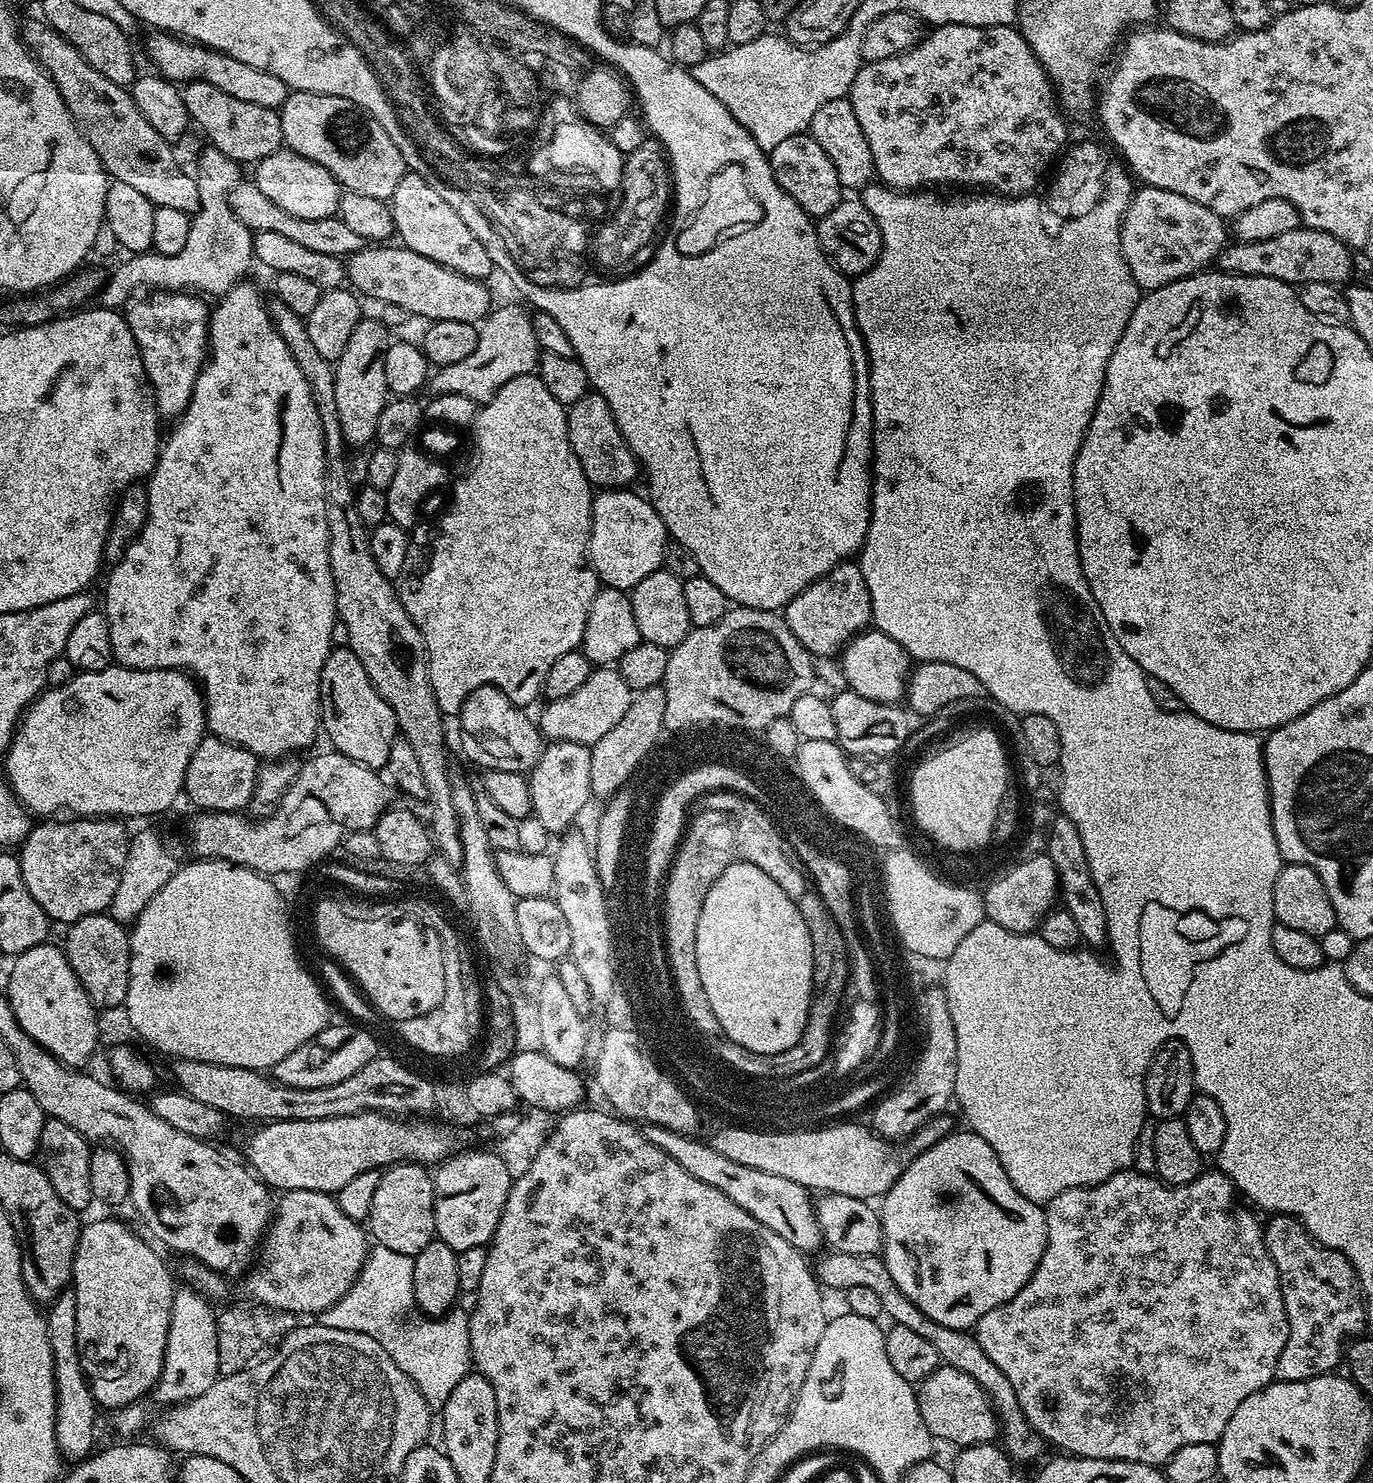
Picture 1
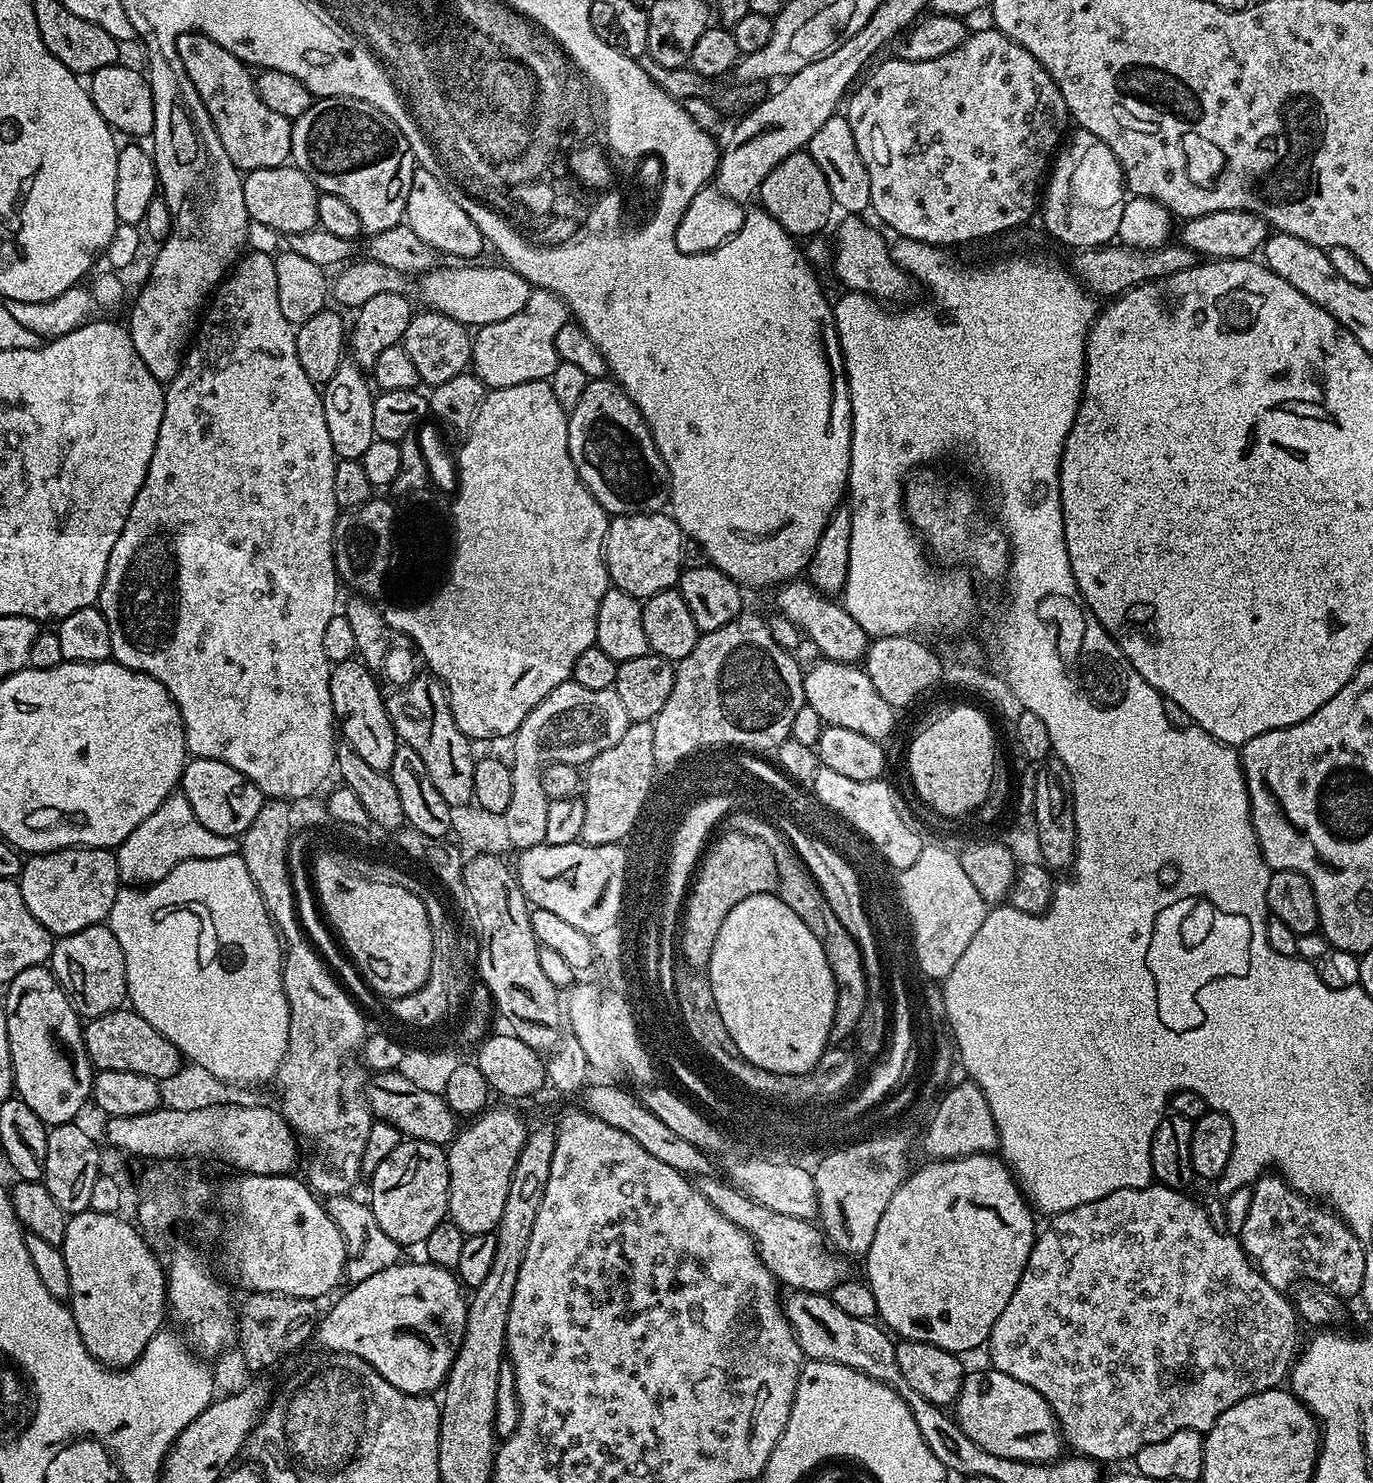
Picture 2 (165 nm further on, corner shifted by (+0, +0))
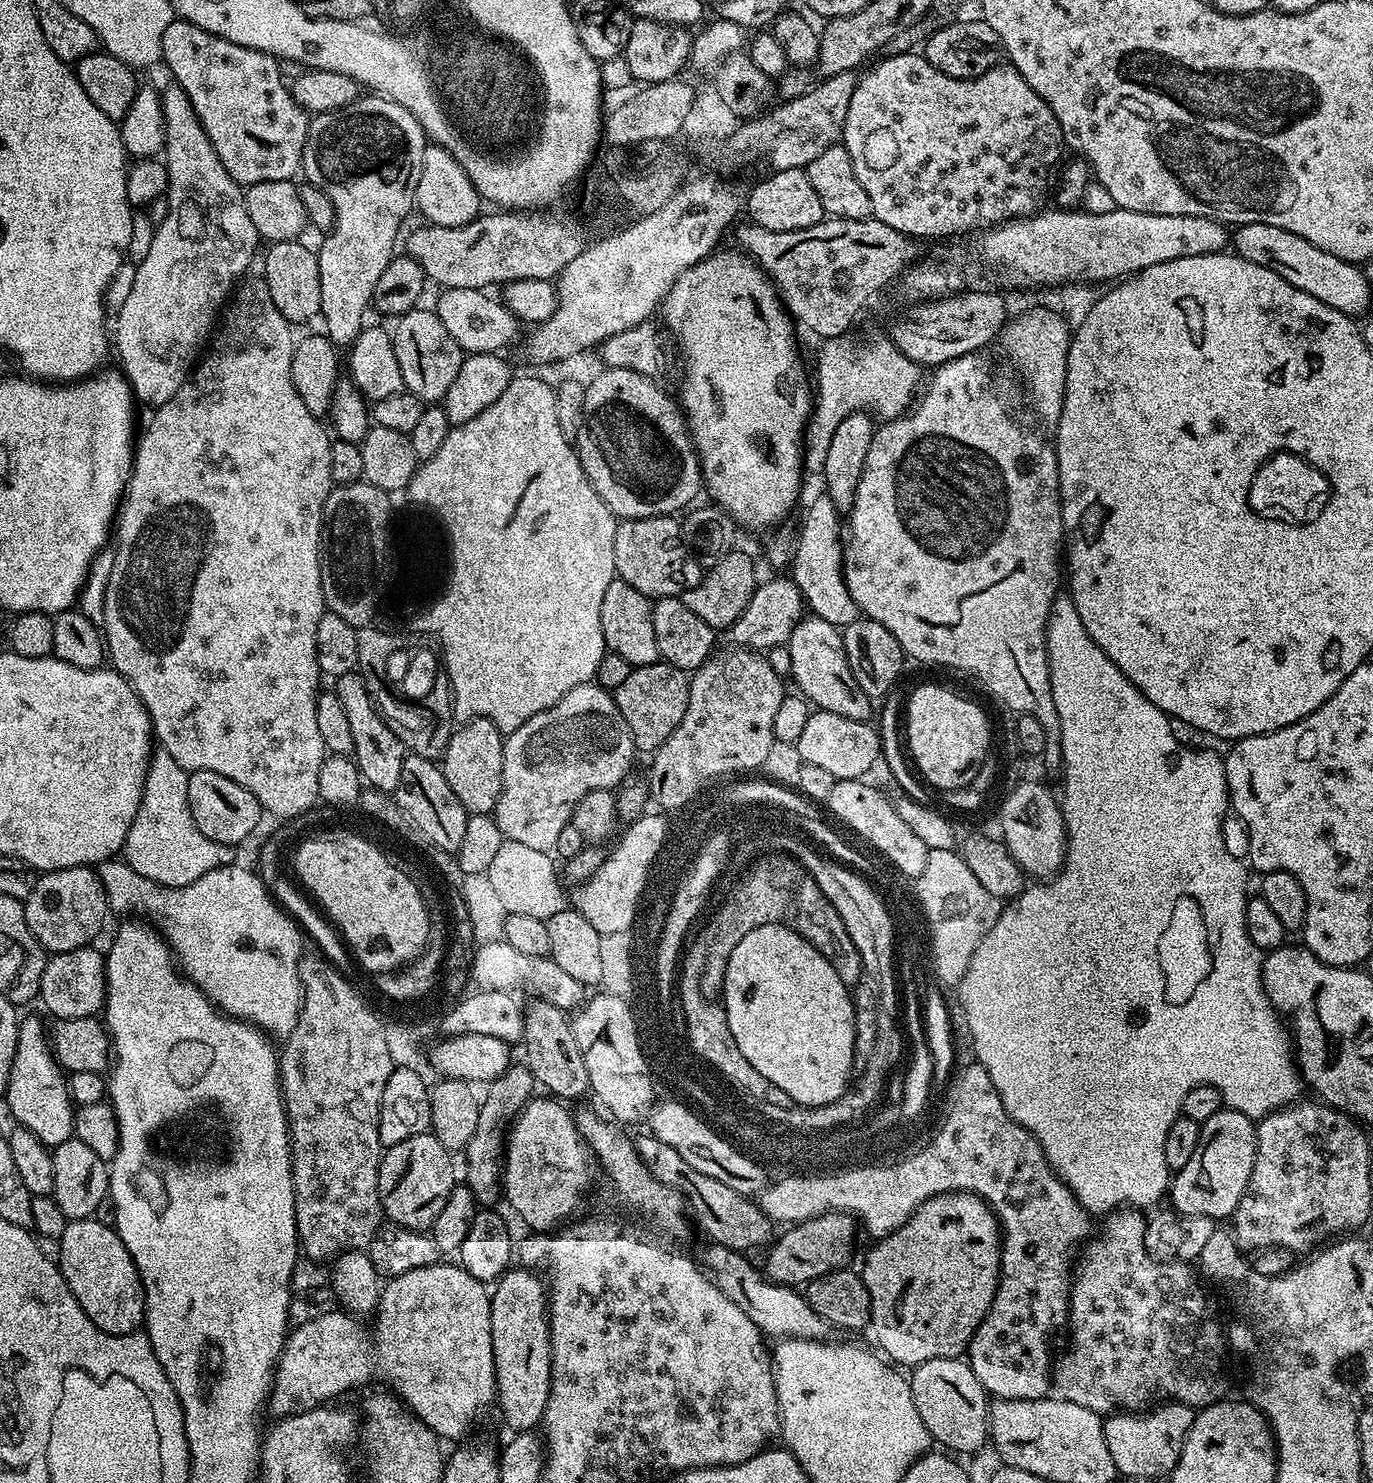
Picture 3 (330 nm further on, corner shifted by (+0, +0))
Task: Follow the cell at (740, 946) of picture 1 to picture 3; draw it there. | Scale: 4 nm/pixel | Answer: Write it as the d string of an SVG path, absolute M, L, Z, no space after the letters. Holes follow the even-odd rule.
M787 924L750 929L725 966L724 1010L738 1050L763 1078L806 1108L839 1099L853 1077L856 1006L851 994L831 961Z

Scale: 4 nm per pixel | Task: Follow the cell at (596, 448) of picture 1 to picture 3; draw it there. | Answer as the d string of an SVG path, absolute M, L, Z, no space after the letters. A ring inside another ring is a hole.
M604 368L586 384L586 406L582 406L582 426L578 426L574 447L586 478L617 518L671 516L687 509L702 492L700 458L688 422L679 403L660 388L663 387L657 381L621 368Z

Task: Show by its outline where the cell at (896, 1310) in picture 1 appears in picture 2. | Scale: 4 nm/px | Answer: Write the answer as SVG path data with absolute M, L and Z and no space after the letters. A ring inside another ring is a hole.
M712 1174L701 1175L695 1181L696 1189L709 1200L714 1210L730 1218L734 1226L741 1228L755 1242L762 1262L781 1285L789 1284L789 1289L802 1292L828 1294L834 1286L838 1286L838 1282L849 1279L849 1261L829 1245L829 1249L824 1245L825 1233L812 1220L790 1218L790 1214L778 1214L778 1210L755 1204L749 1196L733 1188L731 1183L723 1179L715 1180L714 1177Z

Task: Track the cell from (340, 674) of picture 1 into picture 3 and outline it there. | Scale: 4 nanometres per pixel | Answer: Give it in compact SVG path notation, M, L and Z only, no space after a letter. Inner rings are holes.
M359 671L335 677L334 690L338 694L338 702L342 702L342 707L346 710L346 719L350 721L350 730L354 737L352 756L356 765L360 767L363 783L378 792L395 793L398 777L402 774L402 762L406 755L403 742L380 717L380 712L373 704L372 696L366 690L366 682Z

